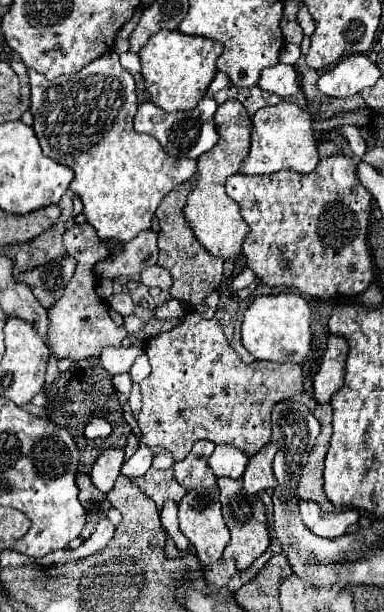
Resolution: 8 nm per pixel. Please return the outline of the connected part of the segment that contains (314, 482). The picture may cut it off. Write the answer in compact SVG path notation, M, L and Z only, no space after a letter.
M321 427L321 433L317 437L313 451L309 453L309 461L301 473L299 487L297 487L297 495L301 499L315 501L325 511L331 511L331 503L327 501L323 491L323 459L329 447L329 439L331 439L331 427Z

